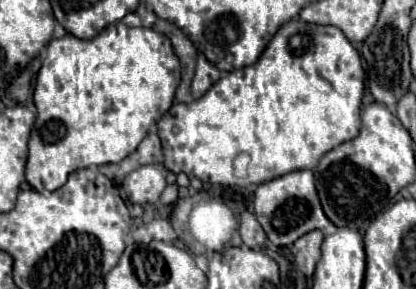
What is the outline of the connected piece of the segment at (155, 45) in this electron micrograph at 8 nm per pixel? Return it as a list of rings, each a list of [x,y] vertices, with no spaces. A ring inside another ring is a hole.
[[[119,22],[106,27],[98,34],[98,38],[94,38],[94,40],[80,40],[80,38],[76,38],[72,34],[66,34],[60,40],[56,40],[56,38],[50,40],[48,56],[42,62],[42,68],[38,72],[36,90],[34,90],[34,104],[38,108],[38,114],[36,114],[36,120],[34,120],[34,126],[32,126],[32,134],[30,134],[30,140],[28,140],[28,164],[26,164],[26,180],[28,180],[28,184],[32,188],[36,188],[38,192],[44,192],[44,188],[54,192],[60,186],[64,186],[68,174],[78,170],[78,168],[100,166],[100,164],[110,164],[110,162],[124,160],[128,154],[132,154],[138,148],[138,144],[148,134],[150,126],[156,124],[158,118],[162,118],[162,114],[172,106],[174,92],[176,92],[178,84],[180,84],[180,62],[178,62],[178,58],[174,54],[174,48],[172,48],[168,36],[164,36],[164,34],[152,30],[152,28],[128,27],[123,22]]]

